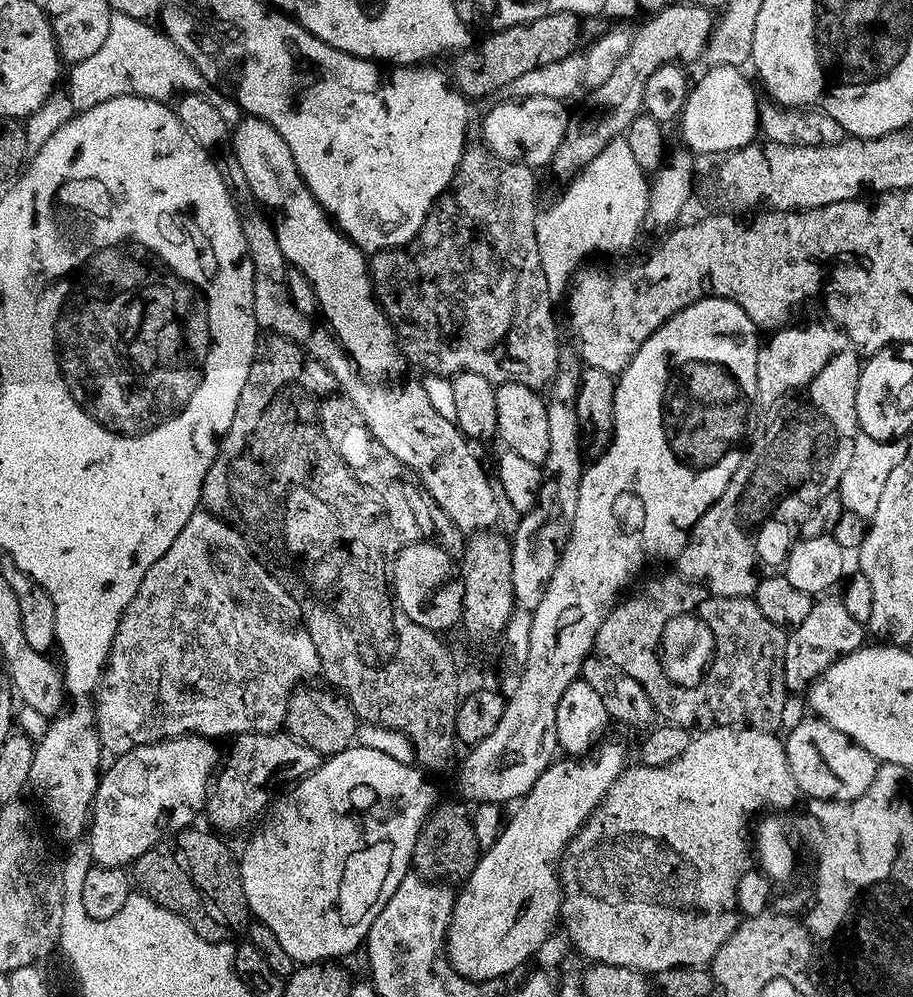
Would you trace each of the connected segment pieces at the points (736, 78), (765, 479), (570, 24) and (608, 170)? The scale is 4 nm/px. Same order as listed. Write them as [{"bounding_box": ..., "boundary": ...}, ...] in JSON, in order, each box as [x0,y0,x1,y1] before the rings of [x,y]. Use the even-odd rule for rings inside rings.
[{"bounding_box":[678,66,762,157],"boundary":[[[714,66],[704,70],[700,76],[700,81],[697,84],[695,81],[689,87],[684,109],[678,117],[678,125],[680,124],[680,136],[684,139],[681,140],[683,147],[697,157],[716,155],[719,157],[721,154],[736,152],[757,139],[762,104],[760,100],[756,101],[757,85],[755,83],[752,85],[742,73],[740,68],[734,66]]]},{"bounding_box":[674,322,862,597],"boundary":[[[831,322],[824,324],[796,324],[775,329],[772,336],[767,341],[761,343],[760,353],[756,359],[756,390],[754,400],[760,403],[760,412],[764,415],[764,425],[755,432],[747,445],[742,462],[738,470],[730,478],[726,490],[722,490],[720,497],[702,514],[702,518],[694,525],[689,535],[686,546],[682,549],[679,556],[676,557],[674,564],[678,566],[679,575],[683,576],[689,582],[695,582],[708,589],[709,593],[714,596],[747,596],[751,597],[755,593],[756,587],[760,581],[767,576],[777,575],[783,569],[784,561],[788,558],[788,551],[796,543],[800,536],[800,526],[797,523],[799,514],[807,513],[816,507],[816,503],[826,494],[837,491],[840,487],[842,474],[846,474],[846,466],[850,466],[850,454],[854,454],[854,442],[858,435],[860,423],[856,413],[856,399],[858,398],[858,378],[862,367],[862,356],[858,351],[852,339],[845,334],[844,329],[837,328]]]},{"bounding_box":[450,12,581,98],"boundary":[[[555,12],[546,14],[529,24],[521,23],[518,26],[510,26],[502,29],[501,32],[493,32],[485,35],[475,46],[463,49],[455,57],[452,64],[450,79],[461,94],[469,98],[475,96],[488,96],[499,88],[507,89],[515,80],[522,78],[530,70],[538,70],[542,66],[550,66],[550,62],[558,62],[566,56],[571,56],[577,51],[580,44],[581,17],[575,16],[573,12]]]},{"bounding_box":[536,138,649,298],"boundary":[[[617,138],[609,142],[604,150],[572,177],[568,188],[548,209],[536,217],[538,258],[542,258],[542,270],[546,274],[546,286],[550,286],[553,298],[567,293],[578,269],[587,256],[595,252],[624,252],[640,236],[640,227],[645,227],[648,218],[649,177],[638,166],[627,139]]]}]

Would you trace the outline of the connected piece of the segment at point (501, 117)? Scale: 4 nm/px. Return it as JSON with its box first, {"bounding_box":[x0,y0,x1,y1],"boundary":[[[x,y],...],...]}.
{"bounding_box":[482,96,570,170],"boundary":[[[545,96],[508,98],[505,104],[496,104],[484,116],[482,143],[504,160],[519,160],[533,170],[551,165],[558,146],[570,123],[569,105],[563,100]]]}

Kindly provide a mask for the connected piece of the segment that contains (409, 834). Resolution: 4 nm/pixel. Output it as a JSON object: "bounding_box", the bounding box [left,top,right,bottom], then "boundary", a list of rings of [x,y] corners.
{"bounding_box":[239,746,438,965],"boundary":[[[351,746],[340,753],[329,755],[309,776],[303,776],[302,779],[295,781],[289,787],[292,788],[289,792],[281,791],[275,797],[274,803],[267,813],[269,816],[264,828],[258,829],[249,838],[244,853],[239,853],[240,881],[251,915],[259,923],[270,926],[270,930],[274,930],[278,943],[284,947],[286,954],[290,954],[290,958],[296,961],[297,965],[336,962],[341,959],[339,956],[348,956],[359,944],[361,947],[365,943],[374,918],[378,918],[378,914],[382,914],[382,906],[386,906],[386,902],[390,902],[390,898],[394,894],[394,890],[398,890],[402,878],[409,875],[418,834],[425,822],[428,821],[428,815],[438,803],[436,788],[427,778],[429,779],[425,769],[415,763],[390,758],[390,754],[384,754],[382,750]]]}

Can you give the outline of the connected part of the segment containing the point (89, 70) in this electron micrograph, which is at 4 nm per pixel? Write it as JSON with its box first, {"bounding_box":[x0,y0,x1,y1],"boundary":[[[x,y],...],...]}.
{"bounding_box":[23,12,242,149],"boundary":[[[113,12],[110,31],[102,41],[102,47],[96,53],[90,54],[90,58],[82,58],[82,62],[71,65],[62,86],[57,87],[56,91],[50,94],[50,98],[46,98],[46,102],[33,116],[23,121],[26,142],[29,149],[41,148],[46,138],[50,138],[54,130],[58,130],[58,126],[73,120],[76,113],[90,110],[90,106],[98,106],[98,102],[106,102],[110,98],[141,96],[168,102],[177,94],[189,92],[204,95],[210,106],[218,110],[225,125],[235,126],[242,119],[240,107],[220,89],[211,87],[204,75],[196,69],[191,58],[182,54],[182,50],[178,50],[178,46],[174,46],[174,42],[164,32],[146,20]]]}

